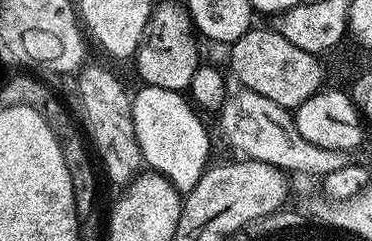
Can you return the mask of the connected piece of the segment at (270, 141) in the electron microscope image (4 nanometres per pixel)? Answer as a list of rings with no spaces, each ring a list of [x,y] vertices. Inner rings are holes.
[[[246,89],[232,94],[223,105],[223,135],[236,147],[240,156],[256,159],[274,167],[280,167],[285,173],[294,173],[299,177],[322,177],[333,173],[336,169],[345,169],[349,162],[346,151],[337,149],[321,149],[305,137],[295,124],[294,114],[288,108],[277,105],[277,101],[269,101],[269,97],[261,97],[261,93],[253,93]]]

